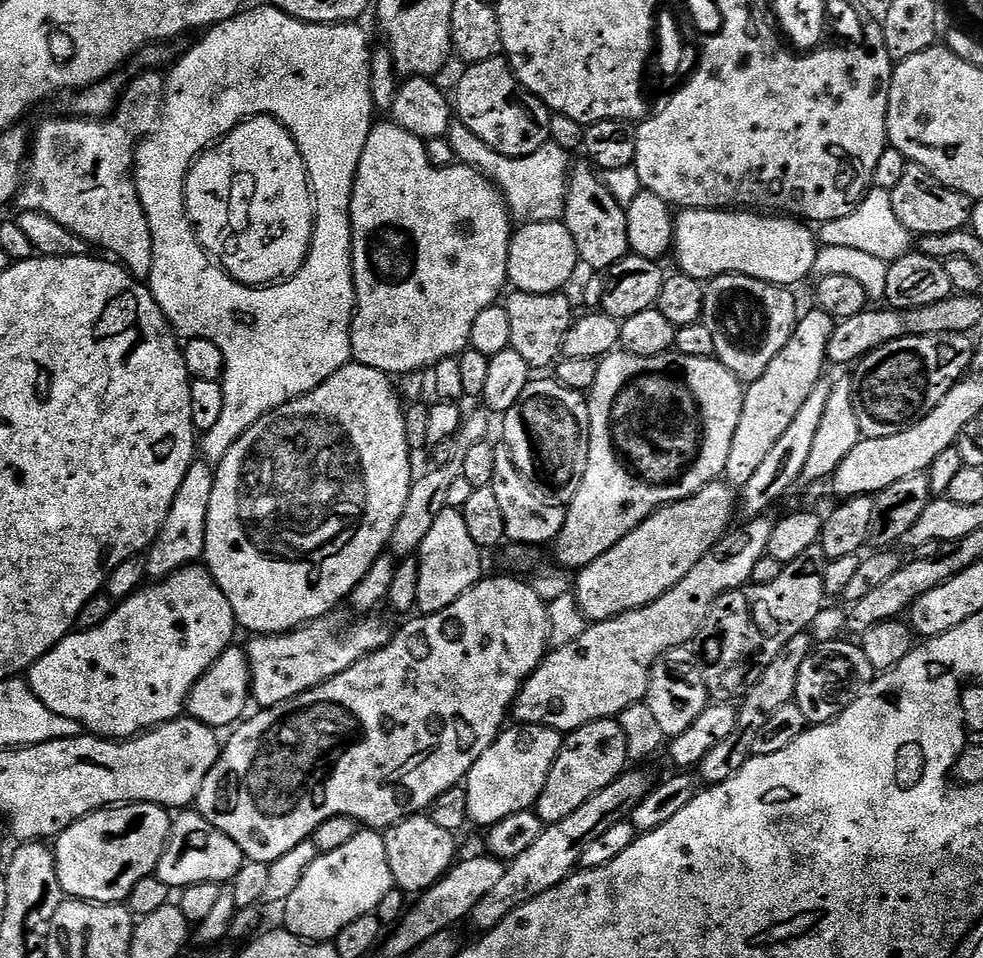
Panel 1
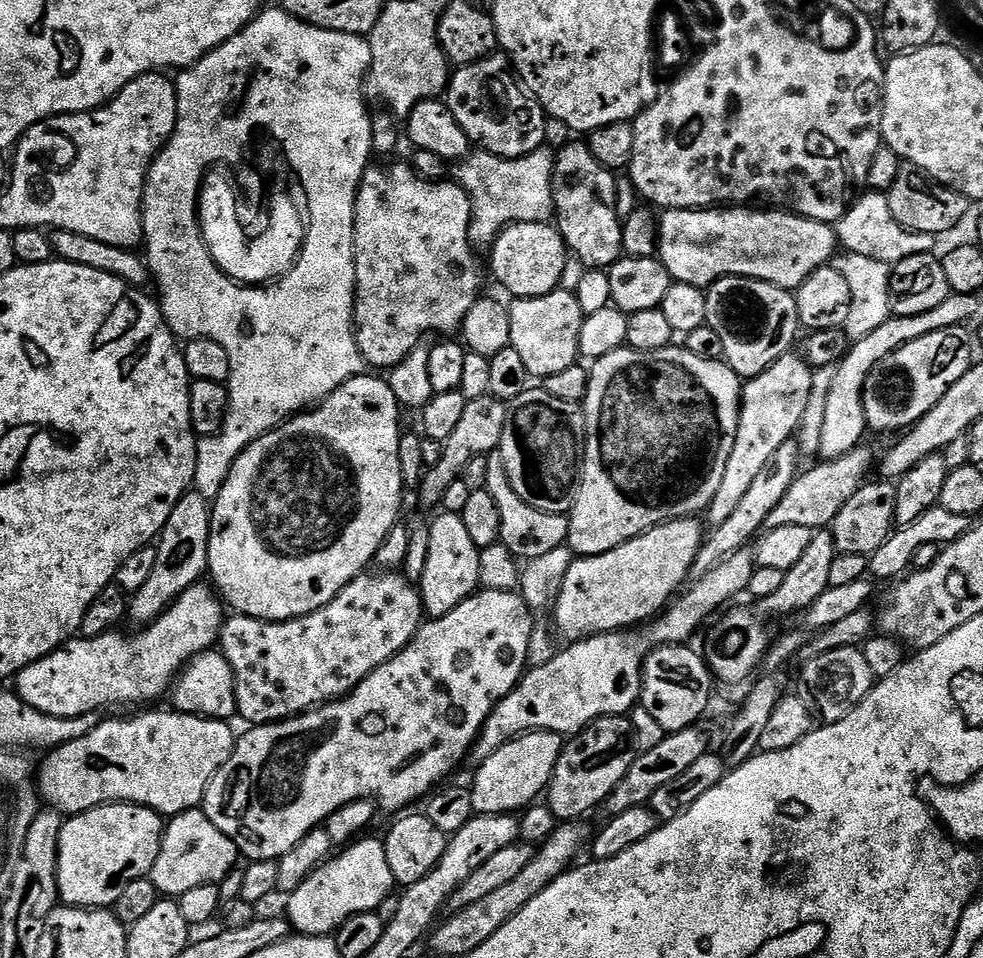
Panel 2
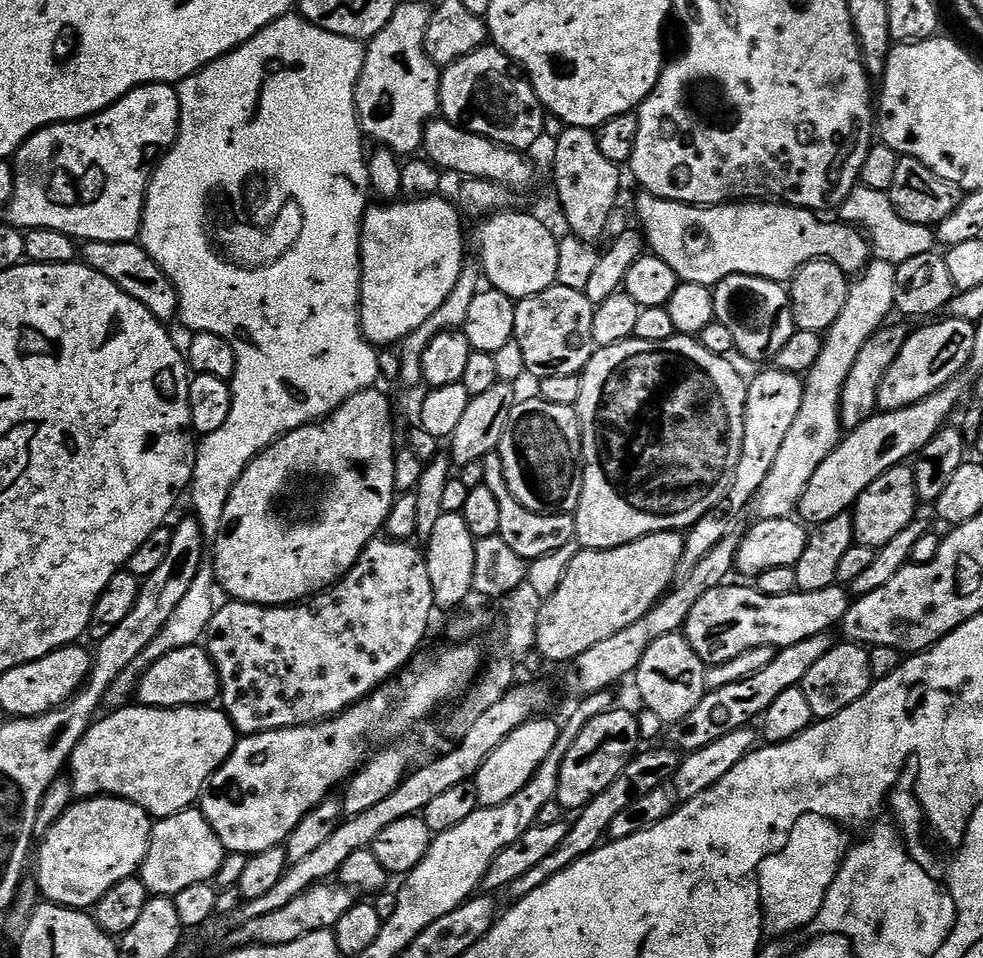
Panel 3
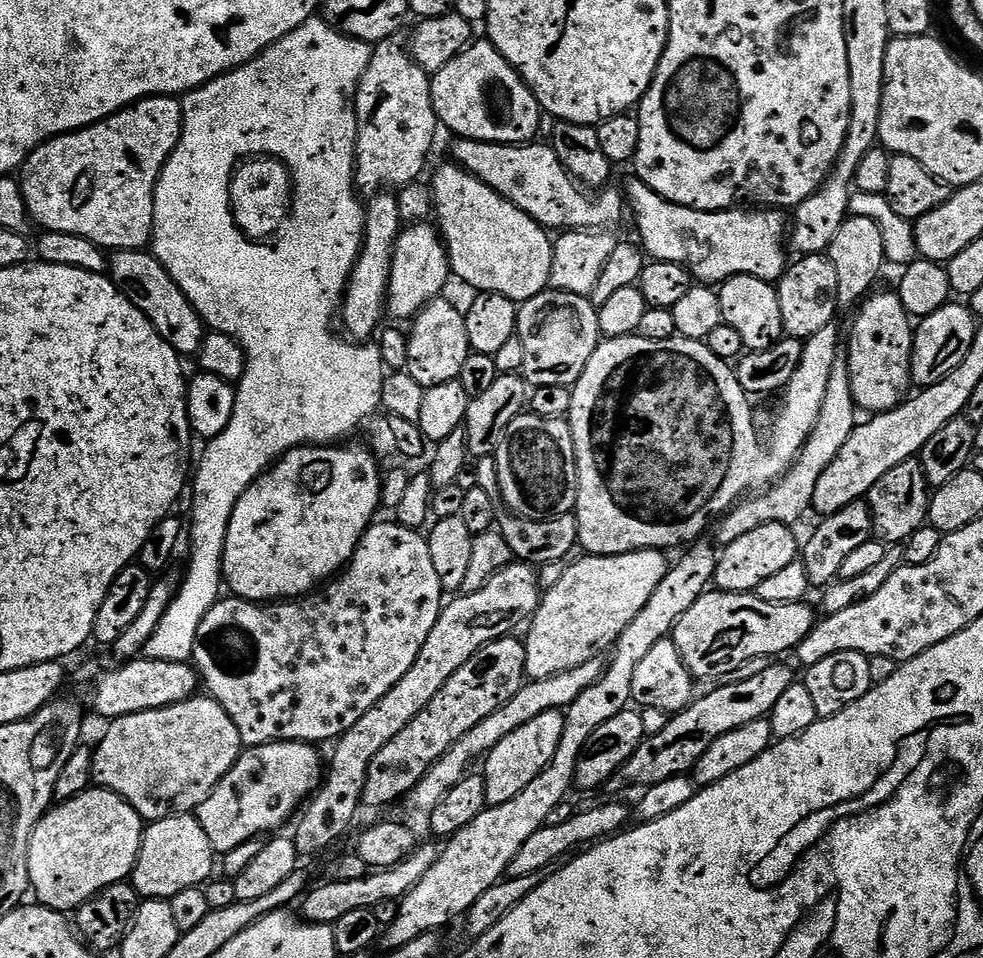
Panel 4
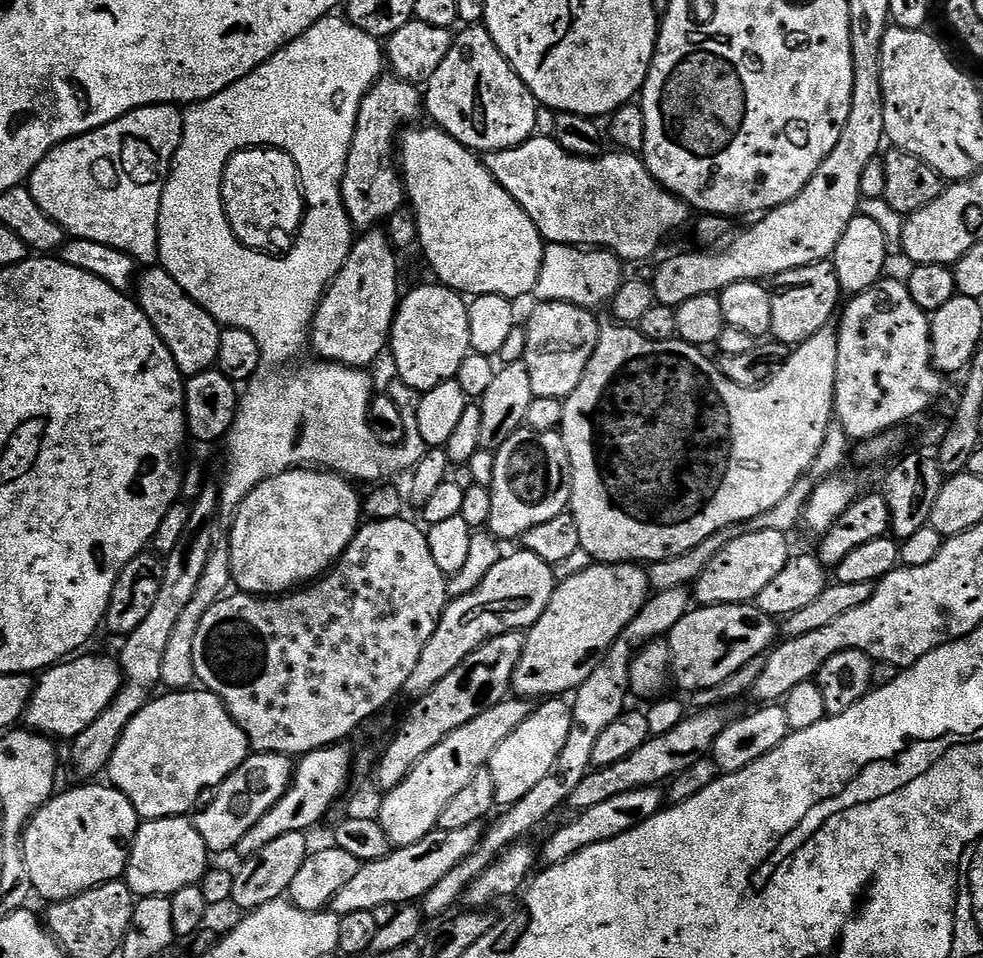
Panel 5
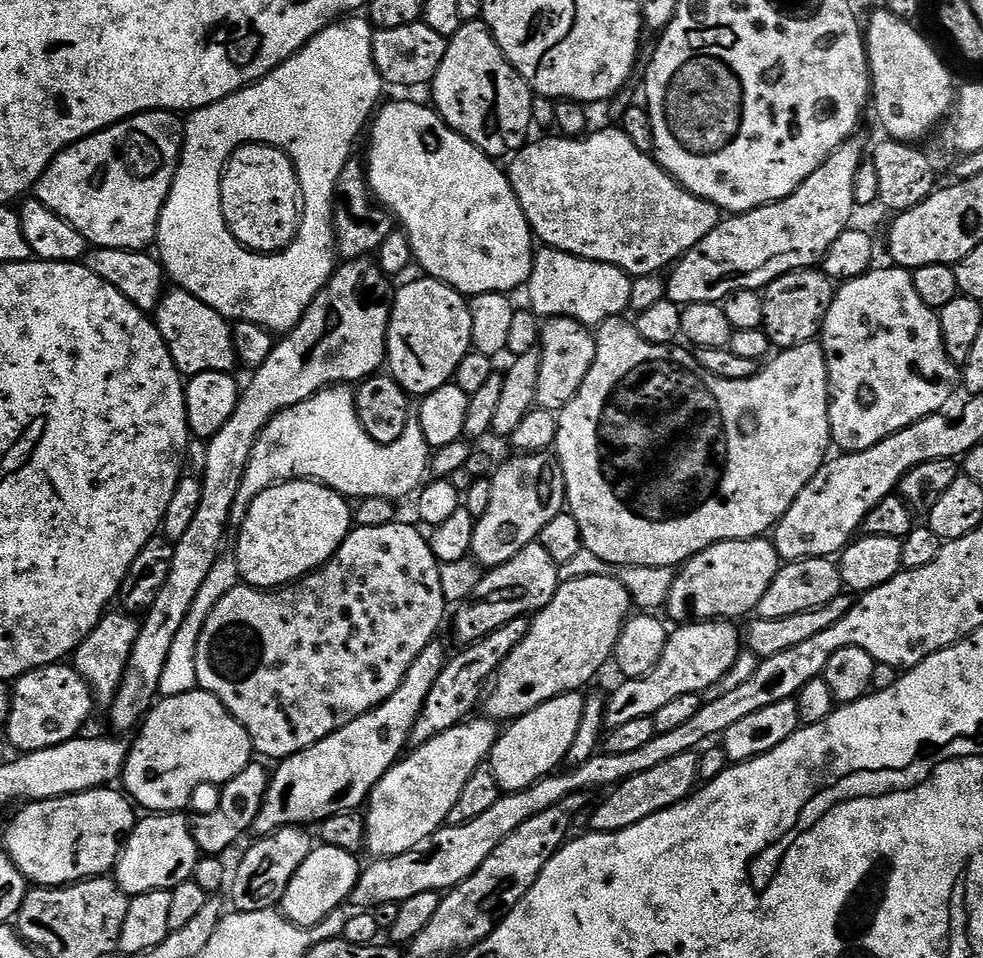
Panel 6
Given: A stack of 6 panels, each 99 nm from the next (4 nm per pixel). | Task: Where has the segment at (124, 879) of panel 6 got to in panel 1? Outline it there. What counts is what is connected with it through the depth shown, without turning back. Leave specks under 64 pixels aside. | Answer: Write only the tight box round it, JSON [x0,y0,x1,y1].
[154,810,245,890]

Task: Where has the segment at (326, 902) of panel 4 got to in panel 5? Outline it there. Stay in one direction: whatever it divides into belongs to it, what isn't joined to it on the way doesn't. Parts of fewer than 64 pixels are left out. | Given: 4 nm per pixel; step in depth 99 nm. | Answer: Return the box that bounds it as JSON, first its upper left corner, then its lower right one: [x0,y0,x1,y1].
[330,824,486,916]

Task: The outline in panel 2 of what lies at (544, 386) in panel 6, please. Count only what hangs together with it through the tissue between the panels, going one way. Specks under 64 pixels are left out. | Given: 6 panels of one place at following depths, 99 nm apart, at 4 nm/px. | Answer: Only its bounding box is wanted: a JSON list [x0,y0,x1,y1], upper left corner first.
[508,290,586,378]

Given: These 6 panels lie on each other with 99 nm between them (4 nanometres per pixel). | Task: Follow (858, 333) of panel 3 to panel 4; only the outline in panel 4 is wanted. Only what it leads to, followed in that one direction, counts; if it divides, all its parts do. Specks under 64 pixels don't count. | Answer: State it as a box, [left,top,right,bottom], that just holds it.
[715,362,858,546]

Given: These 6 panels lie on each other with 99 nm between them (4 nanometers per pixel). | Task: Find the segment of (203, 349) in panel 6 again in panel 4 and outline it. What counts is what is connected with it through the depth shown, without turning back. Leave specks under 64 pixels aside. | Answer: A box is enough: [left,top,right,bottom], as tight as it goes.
[106,248,206,358]

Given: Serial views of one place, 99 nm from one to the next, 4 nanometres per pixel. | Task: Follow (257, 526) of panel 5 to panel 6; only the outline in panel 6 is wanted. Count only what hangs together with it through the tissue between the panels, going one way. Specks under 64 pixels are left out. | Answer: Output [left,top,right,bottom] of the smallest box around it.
[234,480,354,590]

